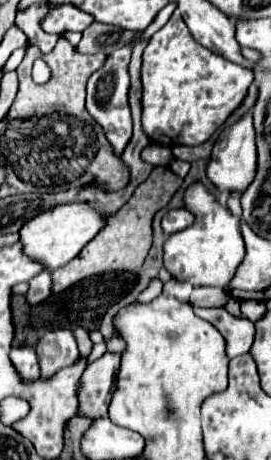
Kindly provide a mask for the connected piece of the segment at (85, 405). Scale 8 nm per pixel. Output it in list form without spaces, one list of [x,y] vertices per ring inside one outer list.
[[[104,353],[100,359],[92,361],[86,367],[82,375],[82,387],[78,391],[82,417],[100,417],[108,411],[108,405],[116,389],[118,365],[118,353]]]

